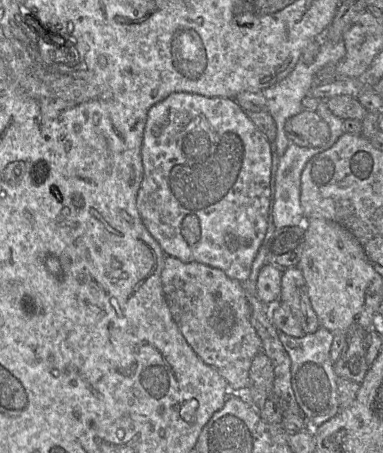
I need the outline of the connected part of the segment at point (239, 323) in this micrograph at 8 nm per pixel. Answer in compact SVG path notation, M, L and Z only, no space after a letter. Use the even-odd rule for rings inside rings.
M171 256L164 258L161 282L171 315L189 346L234 390L247 387L250 367L256 354L262 351L262 342L251 324L251 308L242 283L228 277L221 269L199 262L185 263Z

